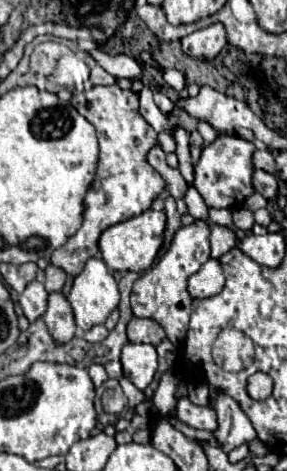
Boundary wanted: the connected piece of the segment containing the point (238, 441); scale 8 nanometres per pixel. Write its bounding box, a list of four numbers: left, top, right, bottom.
[213,393,257,453]

